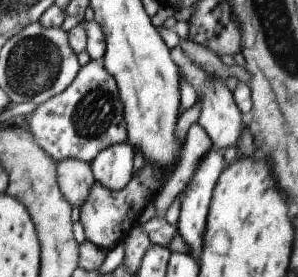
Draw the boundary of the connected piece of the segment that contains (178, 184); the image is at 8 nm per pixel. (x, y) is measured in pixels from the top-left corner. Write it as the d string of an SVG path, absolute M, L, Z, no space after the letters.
M197 121L192 123L188 127L173 170L152 201L156 216L163 216L174 197L185 189L210 147L211 139L206 135L204 129Z

